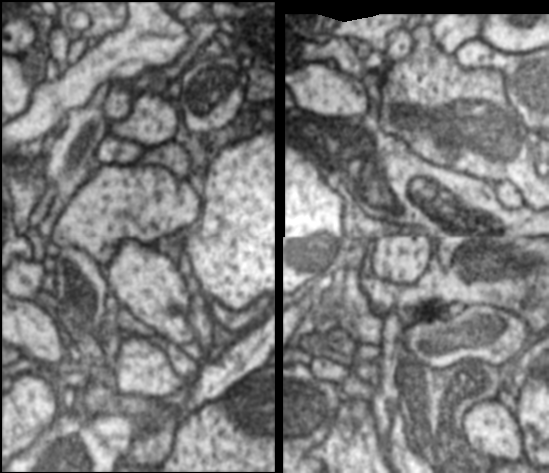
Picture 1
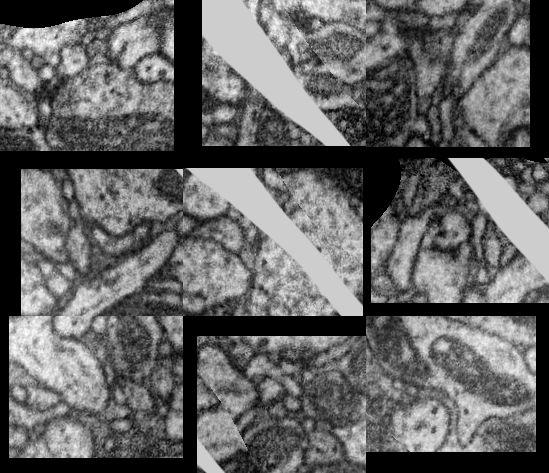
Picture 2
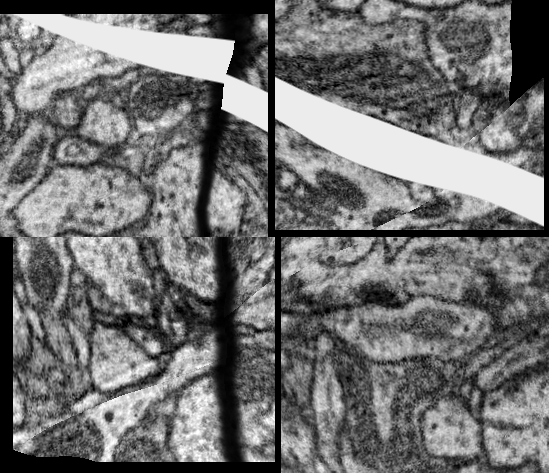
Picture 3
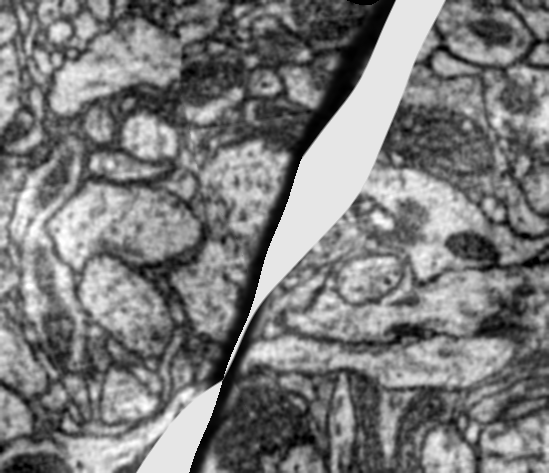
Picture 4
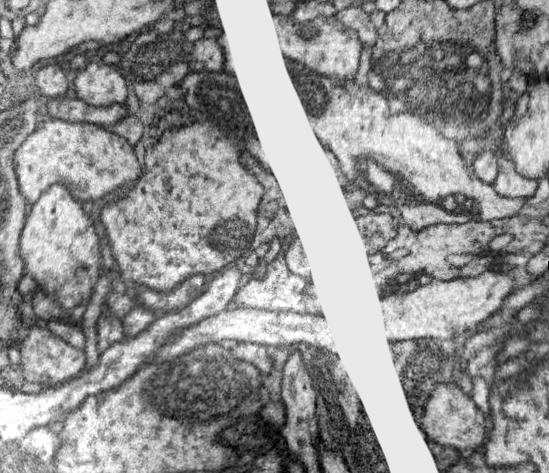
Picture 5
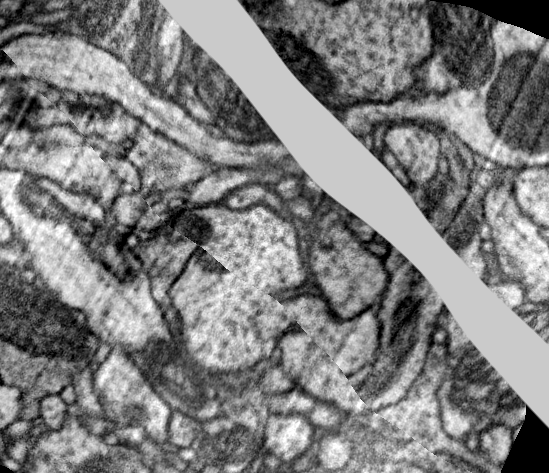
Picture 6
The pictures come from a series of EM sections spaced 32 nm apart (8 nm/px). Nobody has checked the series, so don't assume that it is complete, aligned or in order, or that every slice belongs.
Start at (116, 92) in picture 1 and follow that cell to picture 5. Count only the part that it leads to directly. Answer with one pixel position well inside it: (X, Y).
(51, 81)

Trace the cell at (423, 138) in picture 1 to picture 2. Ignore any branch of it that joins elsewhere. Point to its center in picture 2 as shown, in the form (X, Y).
(122, 131)

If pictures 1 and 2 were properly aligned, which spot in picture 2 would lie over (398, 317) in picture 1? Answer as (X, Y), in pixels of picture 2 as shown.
(291, 52)

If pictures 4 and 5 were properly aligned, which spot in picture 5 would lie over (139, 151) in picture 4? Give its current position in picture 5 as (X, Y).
(90, 98)

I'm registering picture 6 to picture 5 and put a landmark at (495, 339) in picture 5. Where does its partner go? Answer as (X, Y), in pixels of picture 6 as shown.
(31, 13)

